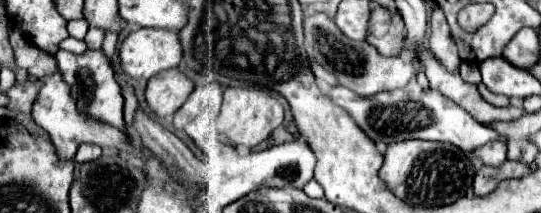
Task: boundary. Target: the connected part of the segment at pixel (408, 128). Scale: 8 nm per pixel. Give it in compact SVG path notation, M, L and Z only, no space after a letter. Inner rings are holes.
M408 82L408 86L392 92L380 92L372 98L360 98L356 92L336 86L328 92L328 98L340 106L346 108L346 112L356 120L356 124L374 140L374 142L400 142L400 140L410 140L410 138L420 138L420 140L436 140L436 142L446 142L454 144L460 150L464 150L468 156L472 156L474 150L480 146L492 142L492 140L502 140L506 142L498 132L492 128L486 128L484 124L476 122L464 108L460 108L456 102L444 98L436 90L424 90L416 82Z

